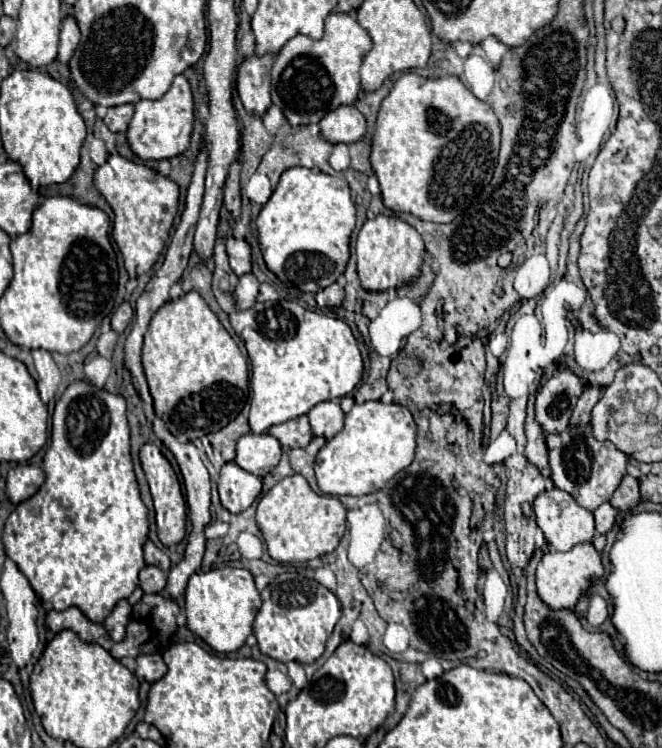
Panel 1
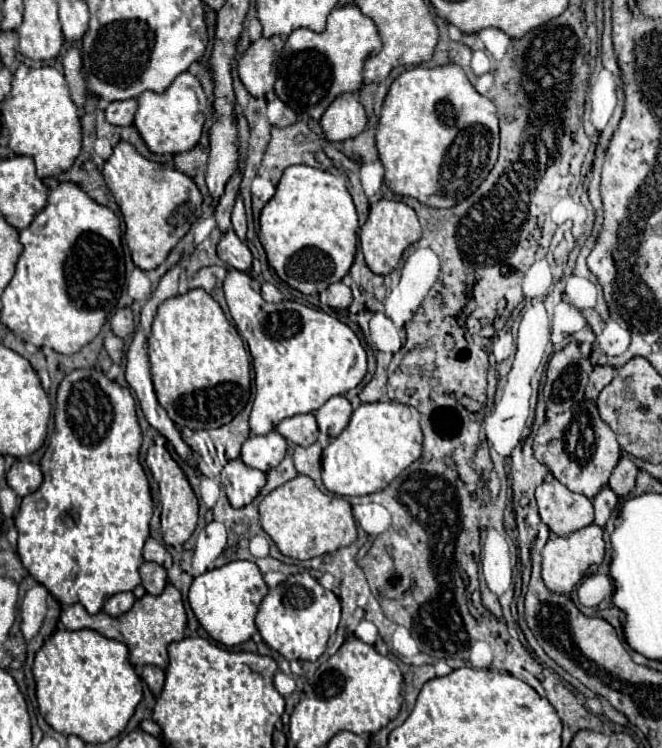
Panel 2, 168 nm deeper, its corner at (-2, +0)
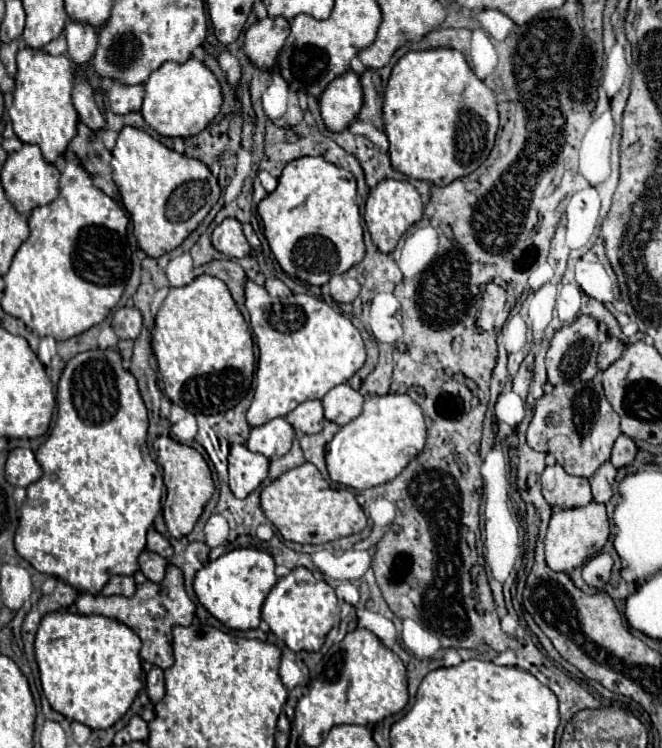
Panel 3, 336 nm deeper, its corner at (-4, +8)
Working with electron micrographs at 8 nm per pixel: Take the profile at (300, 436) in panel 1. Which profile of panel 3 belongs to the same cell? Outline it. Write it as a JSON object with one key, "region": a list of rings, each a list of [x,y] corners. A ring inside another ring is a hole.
{"region":[[[318,399],[314,401],[304,401],[296,409],[292,409],[286,415],[286,421],[298,431],[298,433],[318,433],[324,427],[324,413],[322,413],[322,403]]]}

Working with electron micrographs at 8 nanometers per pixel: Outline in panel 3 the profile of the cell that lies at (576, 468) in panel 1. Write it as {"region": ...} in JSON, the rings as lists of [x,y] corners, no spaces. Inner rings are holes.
{"region":[[[596,375],[588,383],[548,387],[546,393],[544,393],[544,397],[540,397],[536,401],[536,405],[534,405],[534,417],[530,421],[526,439],[528,439],[528,445],[534,451],[552,453],[554,459],[556,459],[556,463],[562,465],[568,475],[590,479],[598,471],[598,467],[604,465],[610,459],[610,451],[612,451],[612,445],[618,439],[618,435],[620,435],[620,417],[614,413],[614,409],[606,401],[604,391],[602,391],[600,375]]]}

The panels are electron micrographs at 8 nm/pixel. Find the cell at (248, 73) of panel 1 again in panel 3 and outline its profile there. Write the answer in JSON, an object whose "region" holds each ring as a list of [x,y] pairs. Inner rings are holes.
{"region":[[[284,17],[262,19],[254,23],[244,35],[244,53],[258,69],[272,69],[282,49],[286,37],[290,33],[290,25]]]}

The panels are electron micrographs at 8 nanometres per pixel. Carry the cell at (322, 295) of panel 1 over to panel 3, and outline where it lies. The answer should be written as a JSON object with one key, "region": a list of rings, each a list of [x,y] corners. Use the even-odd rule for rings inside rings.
{"region":[[[346,273],[342,275],[334,275],[328,283],[330,287],[330,297],[336,301],[336,303],[350,303],[358,297],[360,293],[360,283],[352,277],[348,277]]]}

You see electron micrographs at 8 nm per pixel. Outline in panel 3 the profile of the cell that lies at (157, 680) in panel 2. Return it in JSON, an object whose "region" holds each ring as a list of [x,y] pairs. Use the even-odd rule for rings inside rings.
{"region":[[[152,667],[146,675],[146,691],[152,703],[158,703],[164,697],[164,671],[160,667]]]}

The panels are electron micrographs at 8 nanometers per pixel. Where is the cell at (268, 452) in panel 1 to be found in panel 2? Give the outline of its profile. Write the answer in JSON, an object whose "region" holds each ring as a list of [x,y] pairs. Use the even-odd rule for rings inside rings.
{"region":[[[270,431],[268,435],[250,435],[242,445],[240,459],[254,469],[270,471],[274,469],[286,455],[286,439],[278,431]]]}

